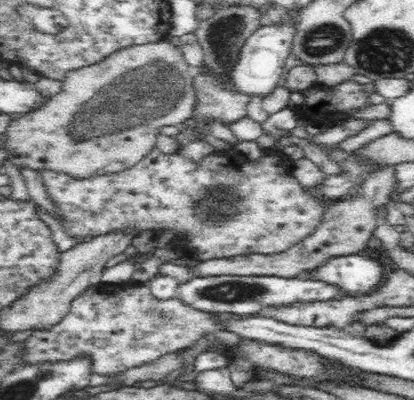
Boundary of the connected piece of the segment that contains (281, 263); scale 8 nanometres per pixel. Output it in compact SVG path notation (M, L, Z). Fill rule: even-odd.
M384 166L381 171L369 175L363 185L357 188L357 195L352 193L350 199L333 201L331 204L327 204L320 224L309 234L303 238L302 242L296 243L291 249L287 251L279 252L273 255L263 254L249 254L249 255L236 255L231 258L223 259L209 259L199 262L195 267L188 267L190 275L195 277L221 277L221 275L232 275L233 277L247 277L249 276L261 276L261 277L283 277L283 278L296 278L300 277L304 272L311 272L325 263L329 263L331 259L335 257L347 257L347 255L355 255L355 253L361 253L365 247L367 247L367 241L371 239L372 233L377 227L377 214L383 209L388 202L388 197L392 192L394 186L394 171L392 166Z

